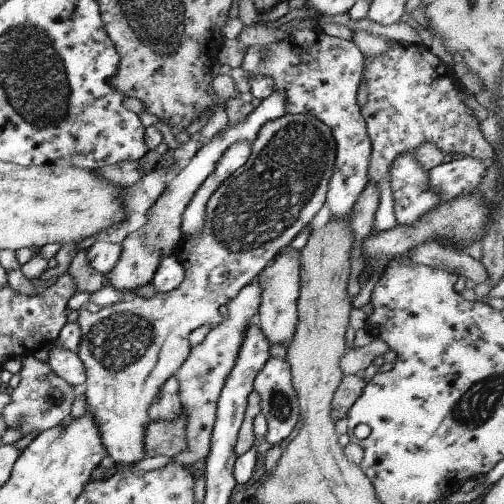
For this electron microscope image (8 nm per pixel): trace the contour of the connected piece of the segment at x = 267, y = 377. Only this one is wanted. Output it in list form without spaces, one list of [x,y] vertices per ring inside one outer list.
[[[269,357],[253,379],[252,388],[259,394],[260,413],[265,417],[267,423],[264,440],[272,445],[278,444],[281,440],[285,440],[300,417],[297,393],[291,386],[291,377],[285,359]]]

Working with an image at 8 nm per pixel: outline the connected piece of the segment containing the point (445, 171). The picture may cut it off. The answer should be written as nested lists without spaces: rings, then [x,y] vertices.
[[[462,157],[461,160],[434,166],[427,172],[429,188],[444,198],[467,196],[476,190],[486,173],[487,164],[477,158]]]

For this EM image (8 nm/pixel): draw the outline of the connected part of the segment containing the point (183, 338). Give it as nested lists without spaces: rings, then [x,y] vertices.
[[[284,114],[273,120],[267,120],[267,122],[259,128],[259,132],[257,132],[255,138],[252,140],[251,154],[249,154],[249,158],[245,160],[245,164],[242,164],[233,172],[233,174],[230,174],[225,178],[225,180],[213,190],[213,194],[211,194],[207,199],[207,202],[205,202],[205,220],[203,220],[203,230],[201,230],[201,234],[199,234],[199,236],[185,238],[185,240],[181,239],[174,248],[173,255],[180,261],[184,270],[183,280],[177,285],[177,288],[164,293],[156,291],[155,294],[149,294],[149,296],[135,296],[135,298],[129,300],[121,300],[121,302],[115,302],[111,306],[101,307],[99,311],[95,313],[87,311],[84,306],[81,306],[80,309],[77,310],[76,323],[80,330],[80,341],[76,353],[84,368],[83,378],[85,379],[85,382],[81,389],[85,402],[87,402],[87,412],[88,414],[91,414],[93,420],[95,420],[95,426],[97,426],[101,444],[105,447],[106,455],[113,460],[115,466],[120,466],[121,471],[129,470],[135,463],[146,458],[145,450],[143,448],[143,435],[145,426],[147,426],[149,421],[148,408],[154,401],[161,385],[169,376],[172,376],[176,372],[187,358],[189,351],[187,334],[201,324],[213,322],[217,325],[219,322],[223,322],[223,320],[225,320],[225,314],[227,314],[225,309],[227,302],[233,300],[235,294],[237,294],[245,284],[249,284],[251,280],[254,280],[263,270],[263,267],[267,266],[275,255],[284,248],[287,248],[299,231],[306,225],[309,225],[311,218],[317,214],[317,211],[324,203],[328,180],[333,172],[335,156],[335,142],[333,142],[333,136],[331,136],[331,129],[327,128],[320,120],[317,120],[315,116],[308,116],[308,114]]]

